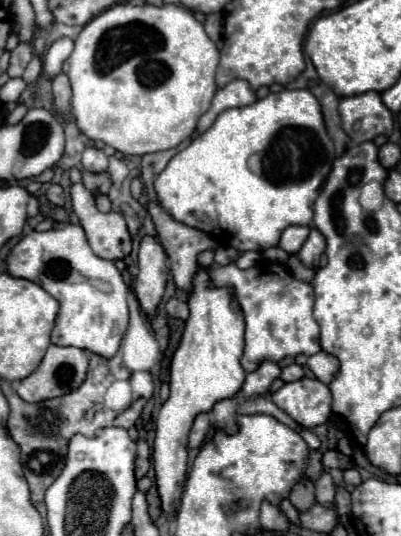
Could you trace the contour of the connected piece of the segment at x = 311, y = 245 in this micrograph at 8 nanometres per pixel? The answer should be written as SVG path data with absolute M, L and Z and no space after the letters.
M312 227L308 239L304 241L302 249L298 251L298 257L300 257L300 261L306 263L308 267L316 267L316 269L318 269L318 259L320 259L320 255L324 253L324 249L326 249L326 239L324 239L324 235L322 235L316 227Z

